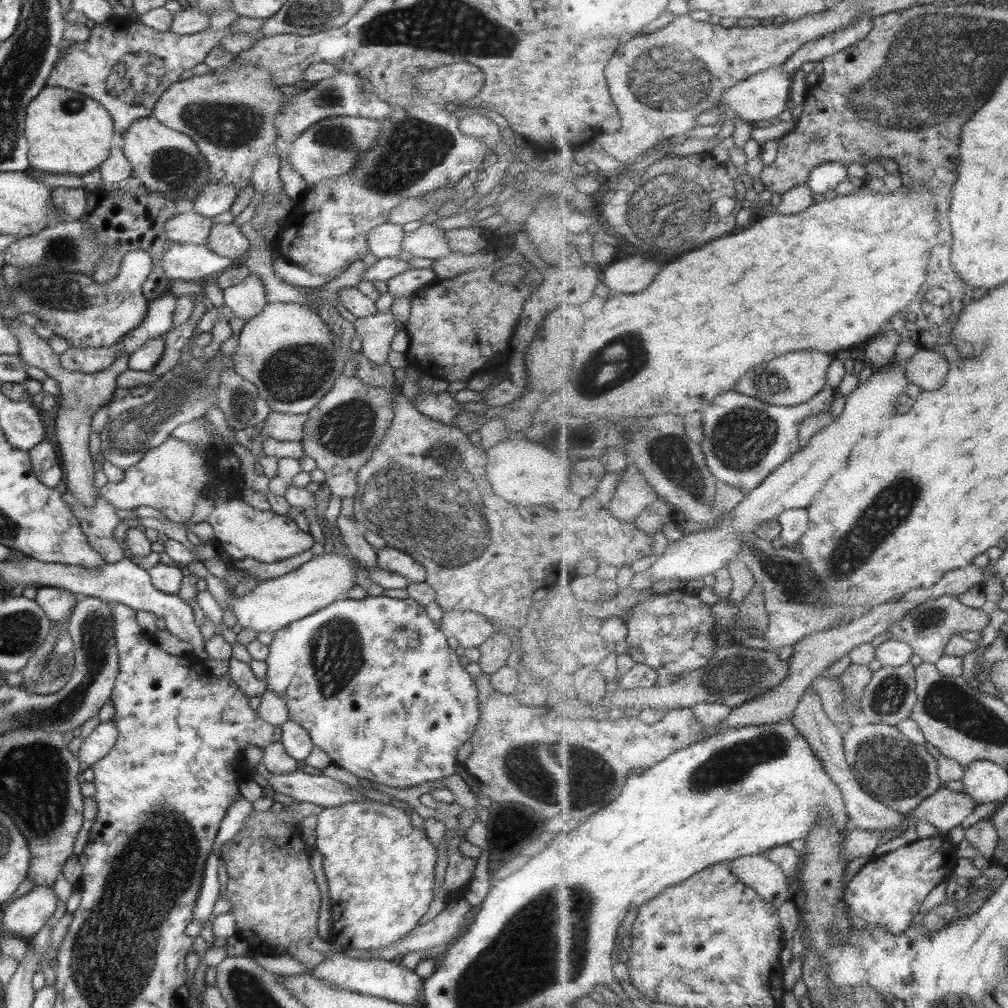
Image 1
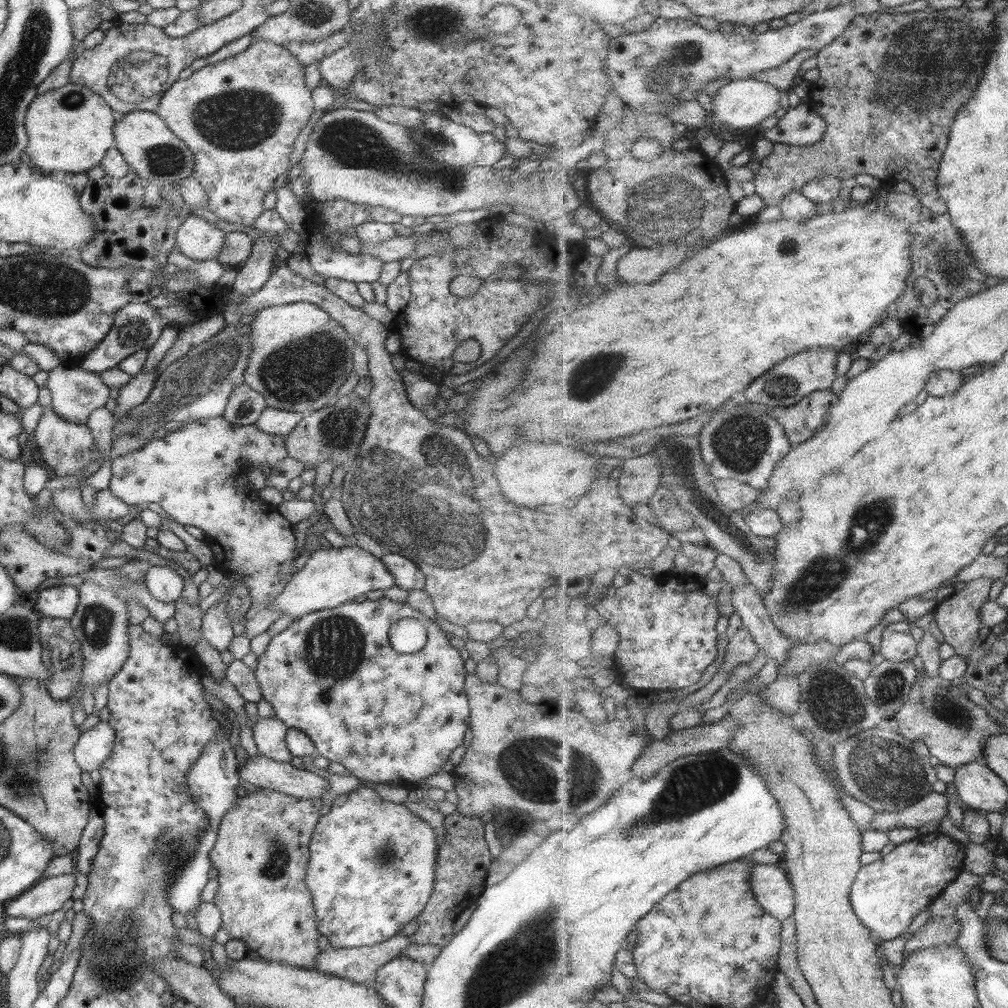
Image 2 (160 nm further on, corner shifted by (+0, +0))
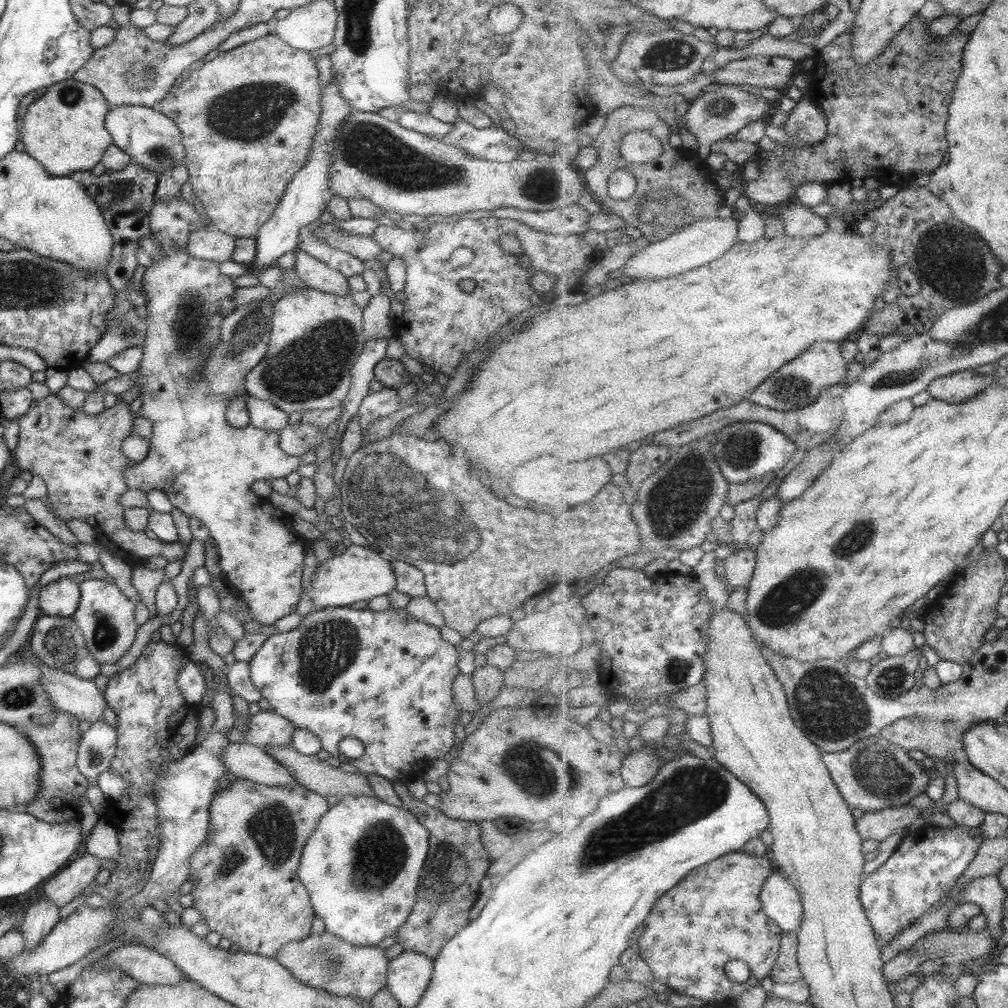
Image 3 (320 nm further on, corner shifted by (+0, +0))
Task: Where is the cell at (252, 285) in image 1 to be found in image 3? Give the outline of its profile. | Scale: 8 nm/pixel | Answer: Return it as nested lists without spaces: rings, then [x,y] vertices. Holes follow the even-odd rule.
[[[332,77],[327,85],[320,90],[320,112],[315,136],[303,166],[291,177],[285,187],[277,206],[271,216],[259,227],[256,238],[256,255],[253,261],[254,272],[272,266],[274,260],[287,251],[295,251],[298,246],[298,234],[304,226],[312,226],[318,222],[318,216],[327,208],[327,202],[332,196],[328,187],[329,169],[332,160],[332,140],[336,130],[353,111],[339,96],[338,82]]]

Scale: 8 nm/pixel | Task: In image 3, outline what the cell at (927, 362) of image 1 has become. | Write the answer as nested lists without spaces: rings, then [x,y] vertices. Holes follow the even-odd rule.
[[[975,369],[951,373],[935,379],[928,391],[937,400],[959,404],[973,400],[986,389],[986,376]]]

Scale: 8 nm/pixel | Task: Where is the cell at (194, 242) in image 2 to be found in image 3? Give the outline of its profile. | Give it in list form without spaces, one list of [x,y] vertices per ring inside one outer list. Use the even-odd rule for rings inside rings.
[[[198,228],[189,233],[185,250],[201,260],[225,262],[233,254],[236,239],[214,228]]]

